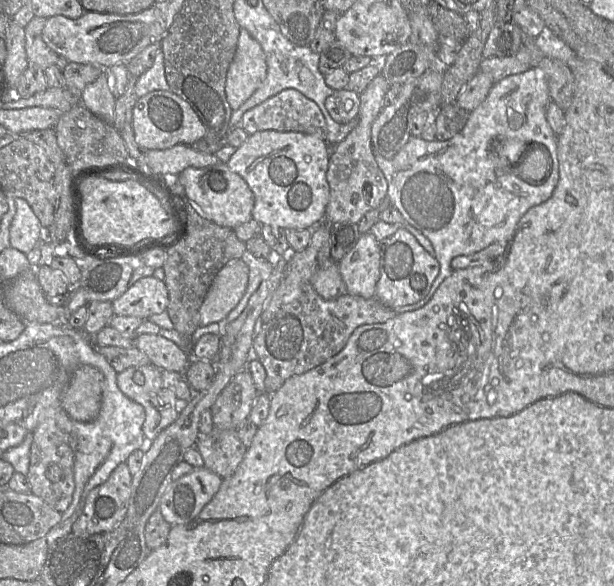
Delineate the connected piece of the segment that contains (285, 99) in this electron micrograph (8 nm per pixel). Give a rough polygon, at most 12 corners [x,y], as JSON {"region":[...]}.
{"region":[[285,89],[244,113],[248,135],[293,132],[326,141],[315,102]]}

